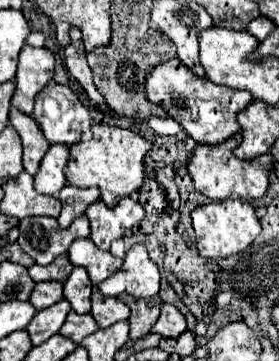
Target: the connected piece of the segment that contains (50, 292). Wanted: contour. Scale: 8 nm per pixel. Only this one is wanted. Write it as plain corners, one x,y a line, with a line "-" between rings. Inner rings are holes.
40,282
34,286
30,302
36,310
44,310
56,302
60,302
62,296
62,284
60,282

